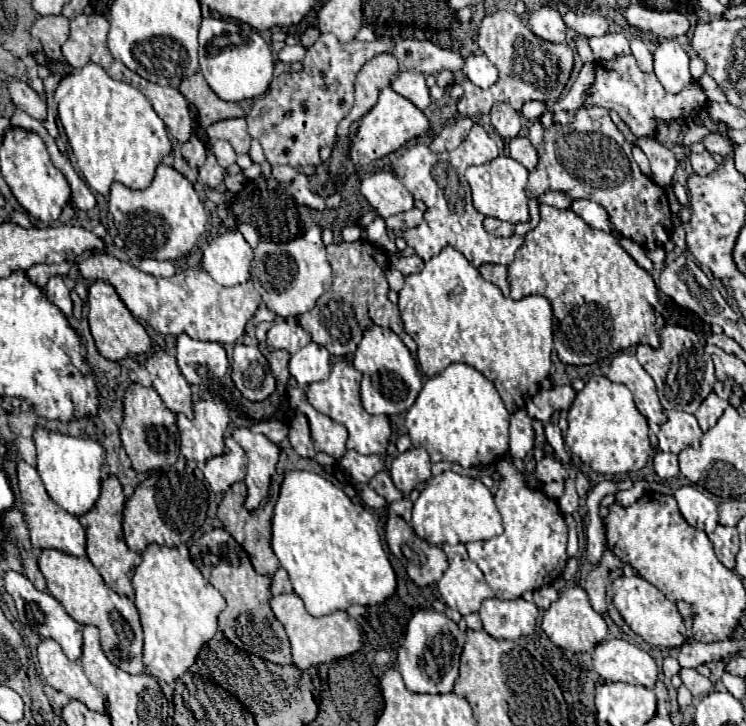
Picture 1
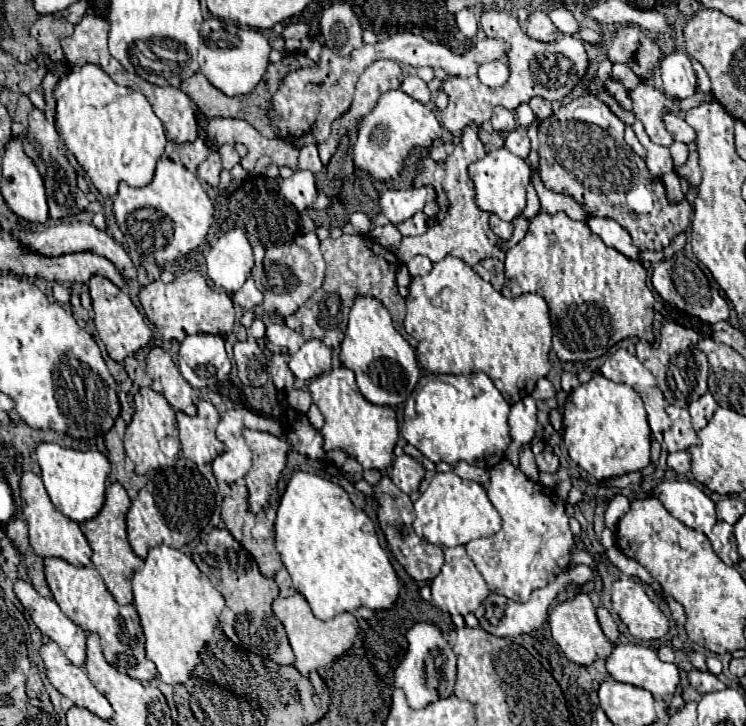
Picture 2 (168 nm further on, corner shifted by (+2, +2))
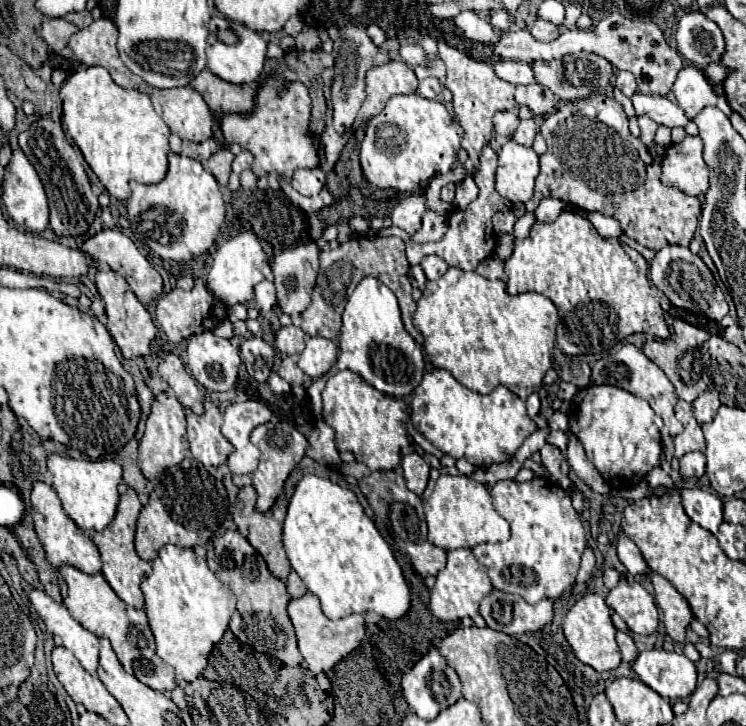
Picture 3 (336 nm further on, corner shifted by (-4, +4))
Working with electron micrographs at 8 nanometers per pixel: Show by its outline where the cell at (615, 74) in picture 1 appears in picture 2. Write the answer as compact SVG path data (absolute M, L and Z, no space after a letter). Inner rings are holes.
M609 79L609 81L607 81L607 89L609 89L609 93L611 93L617 101L619 101L619 105L621 105L621 107L631 109L631 99L629 99L629 93L623 89L623 85L621 85L619 81Z

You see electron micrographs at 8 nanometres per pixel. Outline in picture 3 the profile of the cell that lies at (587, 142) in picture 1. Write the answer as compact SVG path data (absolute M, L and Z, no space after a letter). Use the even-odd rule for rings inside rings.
M597 93L587 99L561 103L553 115L545 117L541 135L547 141L547 153L541 155L541 171L535 181L533 197L525 205L527 211L533 211L543 197L559 197L583 211L599 211L615 217L627 237L653 251L661 249L661 241L669 245L689 245L701 215L699 199L661 183L661 165L655 163L647 147L629 133L627 115L613 97Z

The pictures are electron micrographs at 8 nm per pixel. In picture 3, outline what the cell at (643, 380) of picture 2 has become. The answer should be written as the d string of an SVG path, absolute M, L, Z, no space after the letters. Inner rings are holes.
M623 345L615 355L599 359L593 365L593 373L591 373L591 383L607 383L607 385L615 385L621 387L645 401L649 401L651 409L663 419L665 429L669 431L669 435L677 435L681 431L679 421L675 419L673 407L677 403L677 395L675 395L675 387L671 385L671 381L665 377L665 373L645 357L645 353L641 349L637 349L635 345Z

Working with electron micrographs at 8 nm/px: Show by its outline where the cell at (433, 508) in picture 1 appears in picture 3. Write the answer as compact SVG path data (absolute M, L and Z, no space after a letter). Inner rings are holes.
M441 475L423 507L429 525L429 541L447 551L459 547L471 549L479 543L497 543L509 537L509 523L495 511L489 489L471 477Z

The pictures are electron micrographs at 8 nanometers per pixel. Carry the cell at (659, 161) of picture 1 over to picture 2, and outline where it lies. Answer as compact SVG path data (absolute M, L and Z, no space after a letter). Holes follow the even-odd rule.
M635 119L633 123L633 131L637 135L637 139L641 141L641 145L645 147L647 151L647 157L645 157L645 163L647 163L647 169L651 171L653 177L663 177L665 173L673 171L673 159L671 159L671 153L667 147L661 147L661 145L655 145L645 129L643 129L643 123L639 119Z

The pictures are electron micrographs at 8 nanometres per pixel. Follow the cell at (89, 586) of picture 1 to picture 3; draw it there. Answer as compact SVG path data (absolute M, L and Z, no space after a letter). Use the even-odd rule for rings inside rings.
M61 565L57 571L59 571L59 587L61 587L63 603L73 615L73 619L77 619L85 629L89 629L97 637L99 635L107 637L111 641L113 651L117 653L117 659L121 661L127 673L133 673L141 683L149 685L155 691L167 691L177 685L173 677L173 669L167 663L163 663L155 653L153 633L149 629L147 615L143 609L133 609L129 605L123 605L123 601L115 597L115 591L111 589L111 585L107 585L101 573L87 575L71 565Z

